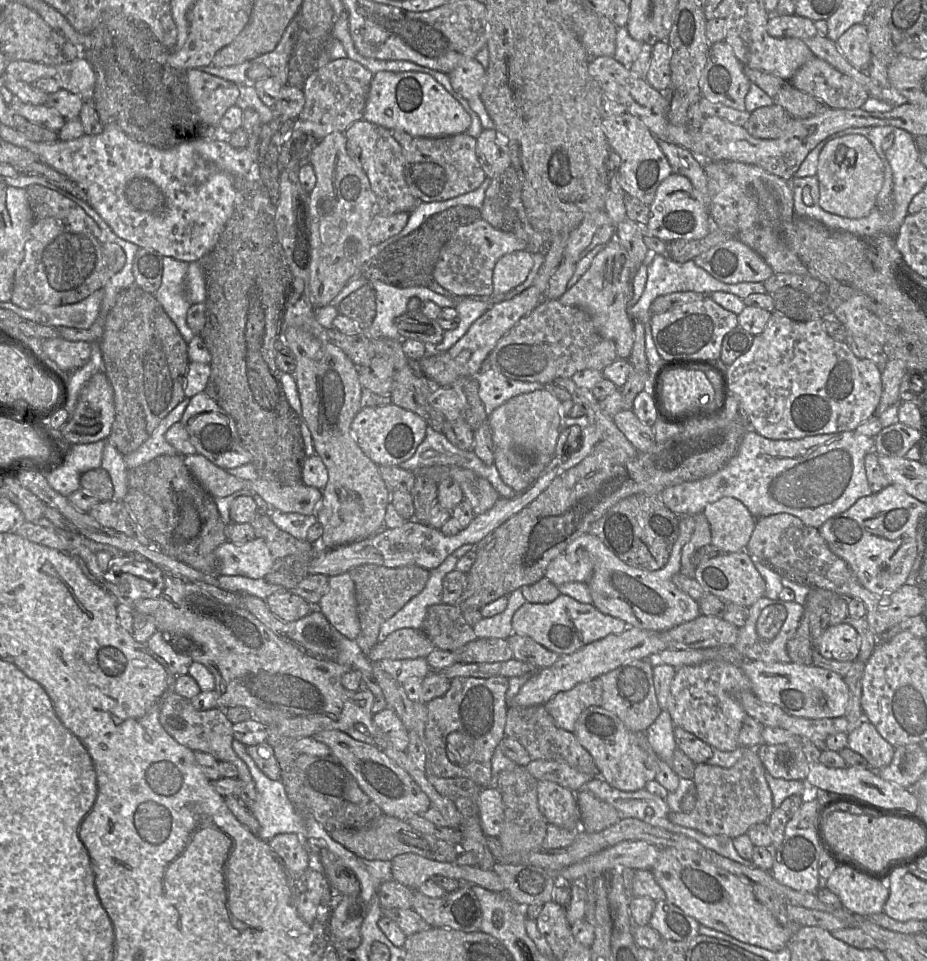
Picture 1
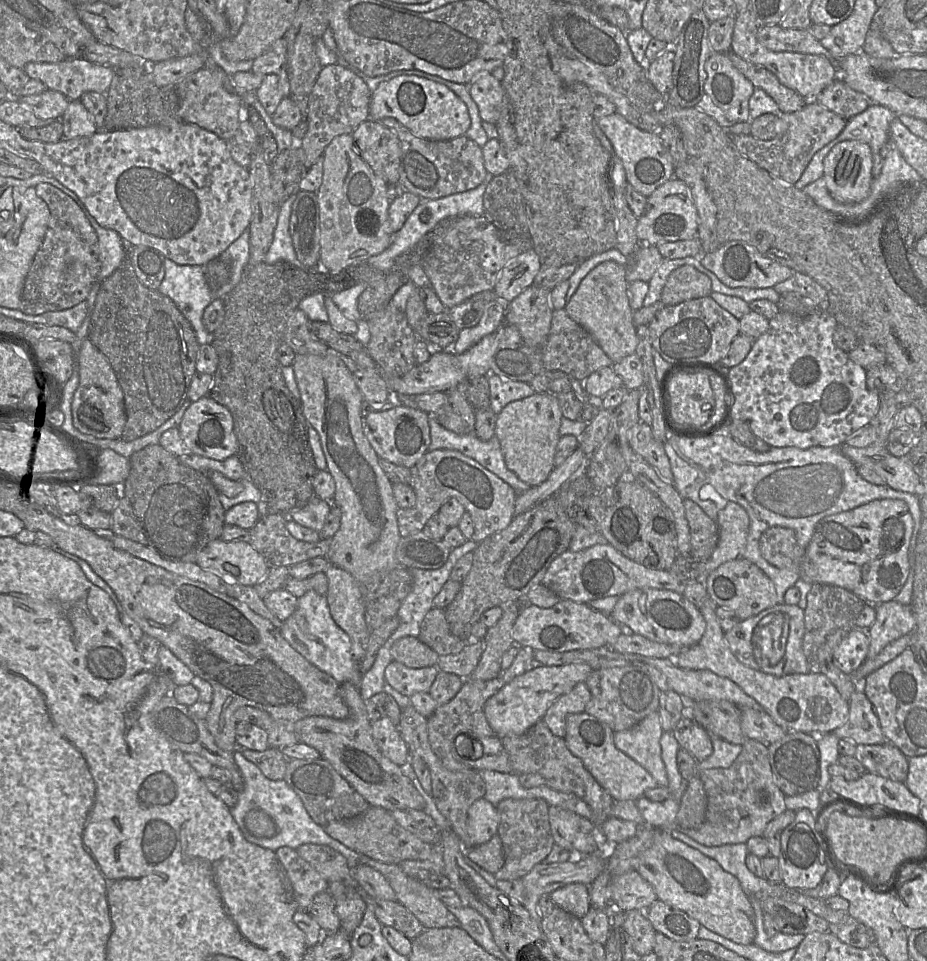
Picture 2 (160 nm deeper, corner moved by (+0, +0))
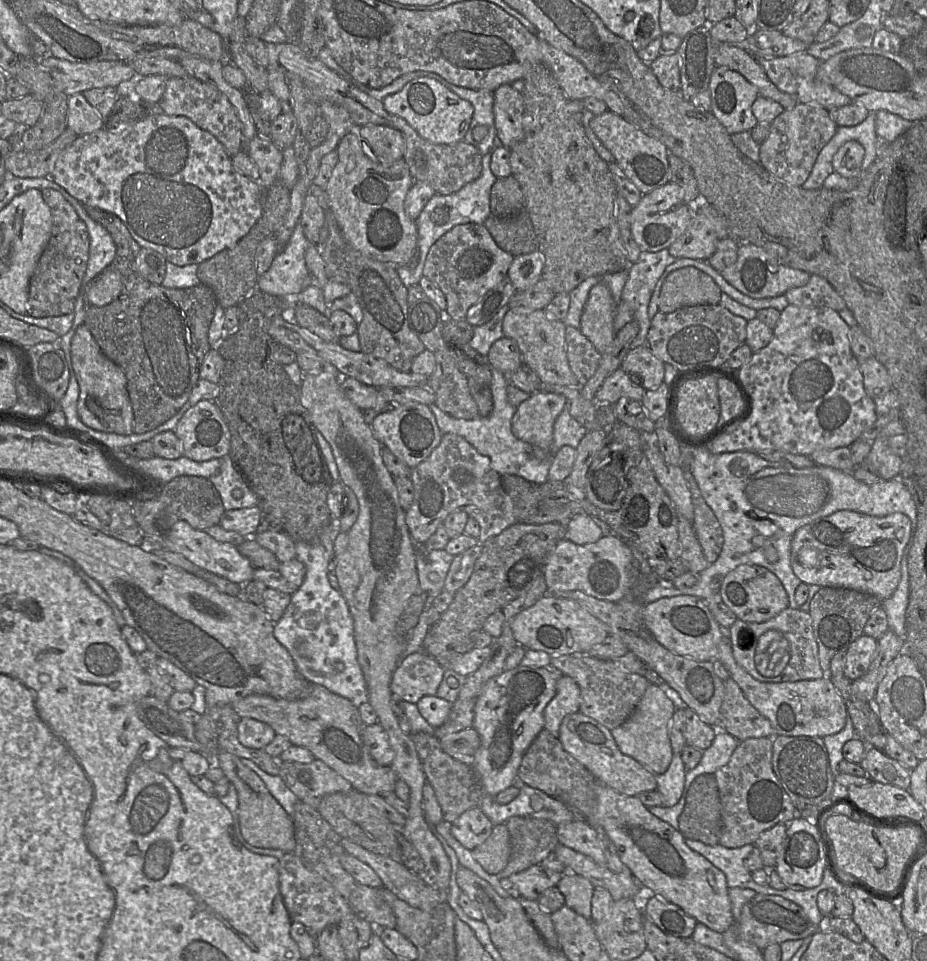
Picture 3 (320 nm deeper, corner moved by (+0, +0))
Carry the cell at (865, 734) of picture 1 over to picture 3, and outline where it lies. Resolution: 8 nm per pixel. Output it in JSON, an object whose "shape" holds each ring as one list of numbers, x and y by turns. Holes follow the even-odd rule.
{"shape":[[875,747,867,748,860,765,873,781,890,784,904,790,909,789,911,769]]}

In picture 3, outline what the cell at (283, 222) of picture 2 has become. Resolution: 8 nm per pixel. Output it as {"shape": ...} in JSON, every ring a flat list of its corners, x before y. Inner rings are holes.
{"shape":[[298,224,287,242,276,254,270,268,258,276,258,291,278,296,286,301,286,309,295,305,295,296,314,283,305,261,310,243]]}

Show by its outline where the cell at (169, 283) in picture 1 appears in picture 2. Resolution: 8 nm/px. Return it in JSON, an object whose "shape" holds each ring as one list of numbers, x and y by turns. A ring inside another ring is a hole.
{"shape":[[165,258,164,278,158,291,169,297,191,324,198,344,211,344,213,335,205,329,202,315,213,301,213,290,206,281,203,266,179,265]]}

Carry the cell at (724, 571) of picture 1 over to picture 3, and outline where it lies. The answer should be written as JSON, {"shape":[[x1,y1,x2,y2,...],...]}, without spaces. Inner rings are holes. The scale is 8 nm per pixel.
{"shape":[[741,564,721,581,719,597,737,616,746,622,763,623,789,608,789,597,778,577,767,568]]}

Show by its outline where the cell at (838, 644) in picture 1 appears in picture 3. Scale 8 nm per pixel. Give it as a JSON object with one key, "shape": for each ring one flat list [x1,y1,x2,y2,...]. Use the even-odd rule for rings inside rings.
{"shape":[[865,633,856,639,846,651,844,675,854,681,869,669,877,650,877,640]]}

